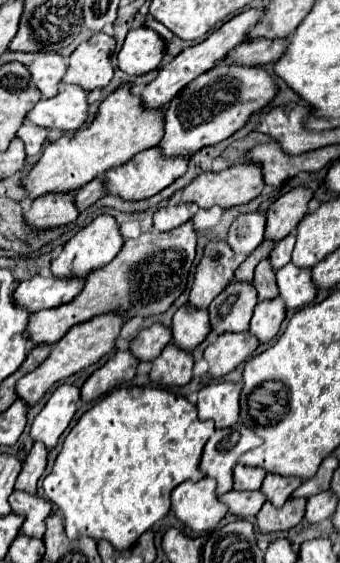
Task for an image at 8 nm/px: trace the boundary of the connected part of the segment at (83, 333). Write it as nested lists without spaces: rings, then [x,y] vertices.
[[[106,314],[106,316],[94,316],[92,320],[88,322],[82,322],[82,324],[76,324],[74,328],[70,328],[64,338],[52,348],[50,356],[30,374],[26,374],[18,384],[16,384],[16,392],[18,392],[18,398],[26,400],[30,406],[36,404],[56,382],[80,372],[82,368],[90,366],[90,364],[96,364],[102,356],[110,354],[114,348],[116,348],[116,340],[120,336],[120,330],[126,322],[126,314]]]

